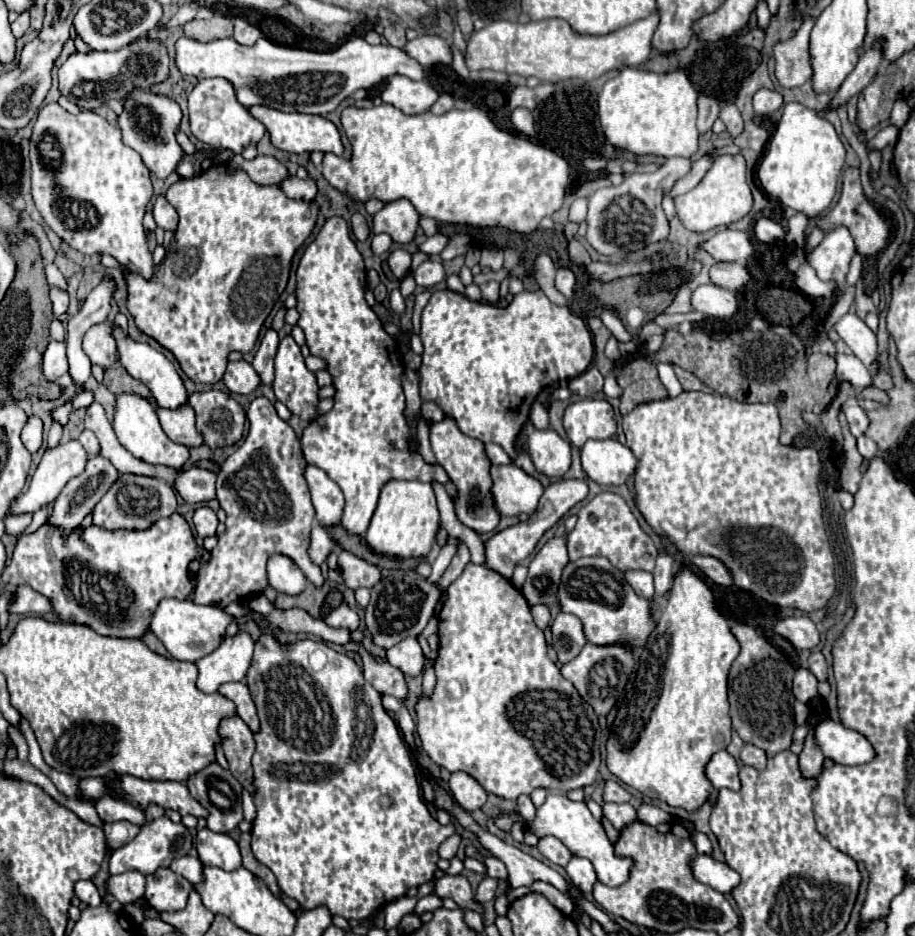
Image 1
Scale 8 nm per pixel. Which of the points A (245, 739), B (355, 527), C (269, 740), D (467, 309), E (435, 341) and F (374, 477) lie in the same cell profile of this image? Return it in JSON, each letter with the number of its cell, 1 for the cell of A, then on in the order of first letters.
{"A":1,"B":2,"C":3,"D":4,"E":4,"F":2}

